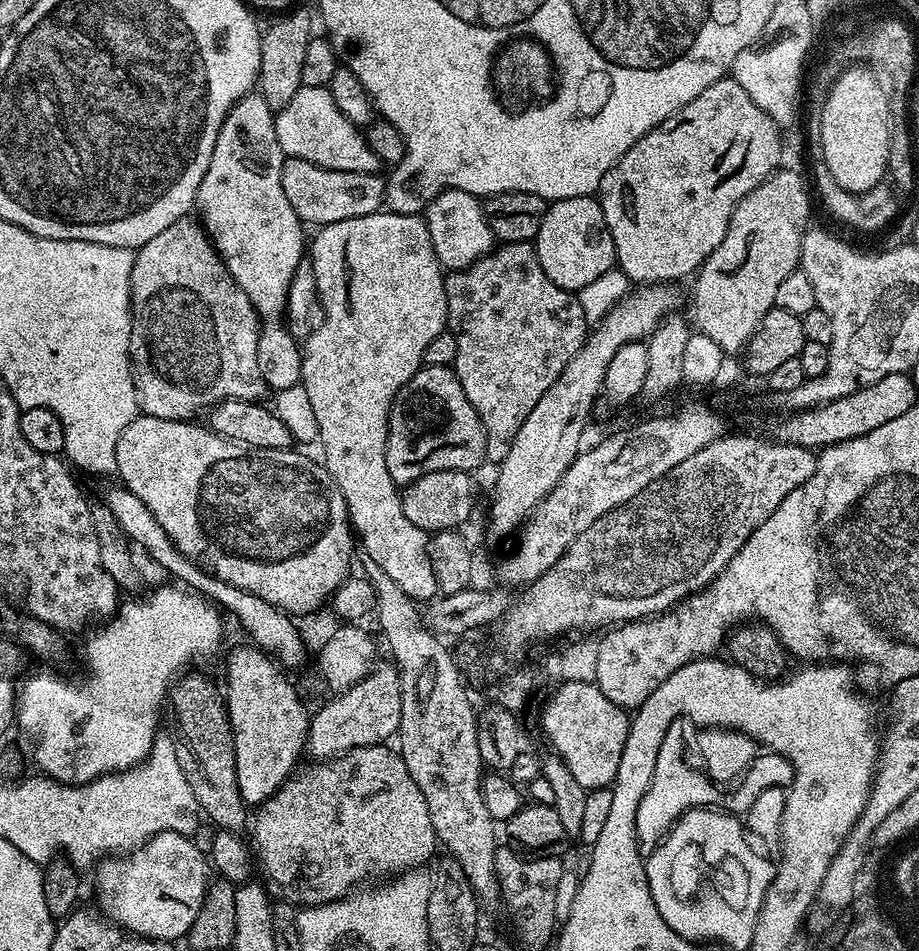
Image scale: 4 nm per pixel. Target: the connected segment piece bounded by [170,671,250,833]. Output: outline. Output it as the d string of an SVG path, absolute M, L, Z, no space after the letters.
M191 672L181 675L170 689L170 708L172 704L172 716L176 719L174 739L178 762L186 774L186 782L190 782L190 790L194 790L201 813L217 829L239 833L240 827L249 823L250 812L238 794L234 736L228 709L221 689L219 692L206 677Z

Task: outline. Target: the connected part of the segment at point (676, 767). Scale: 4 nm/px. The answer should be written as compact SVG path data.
M671 739L662 742L658 758L654 762L654 774L636 815L636 838L640 845L641 857L648 857L656 845L664 839L669 828L690 808L702 808L715 805L721 790L715 780L705 774L699 767L691 768L680 756L672 753Z

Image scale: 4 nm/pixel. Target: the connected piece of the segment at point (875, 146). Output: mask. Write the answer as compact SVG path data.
M845 67L832 84L824 108L821 109L821 142L822 158L826 164L826 170L834 174L834 182L842 186L842 190L851 192L865 192L881 183L888 171L888 137L890 125L890 113L888 114L889 93L876 81L877 73L871 67L860 68Z

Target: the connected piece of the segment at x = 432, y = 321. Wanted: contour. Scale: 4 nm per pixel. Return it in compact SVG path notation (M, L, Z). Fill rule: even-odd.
M381 210L374 214L366 214L362 218L346 218L346 222L330 222L329 224L317 227L315 229L316 237L310 240L310 260L312 256L312 265L310 271L314 278L316 287L316 298L319 311L324 311L324 317L309 331L302 344L302 370L300 371L300 383L306 390L306 395L310 397L310 406L314 409L314 418L318 418L318 430L320 439L318 448L324 451L322 463L328 472L334 478L338 490L342 490L342 498L346 498L348 507L348 517L352 521L355 535L358 537L358 544L368 551L367 559L376 564L394 582L398 582L398 590L402 590L417 602L428 602L437 595L436 578L434 576L434 566L428 553L430 543L429 533L424 532L406 518L406 510L401 500L401 489L390 478L390 470L386 470L386 438L388 437L388 415L392 409L392 403L400 388L424 364L424 351L426 346L430 346L430 341L438 338L440 332L445 331L448 323L448 303L446 302L446 290L444 289L445 269L441 268L438 258L434 254L434 246L430 242L430 230L426 226L423 215L417 214L407 216Z

